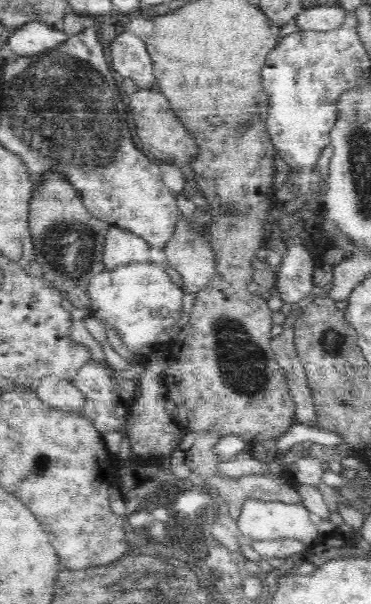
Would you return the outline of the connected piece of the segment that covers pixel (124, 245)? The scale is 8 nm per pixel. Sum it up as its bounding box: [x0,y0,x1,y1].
[103,226,156,270]

